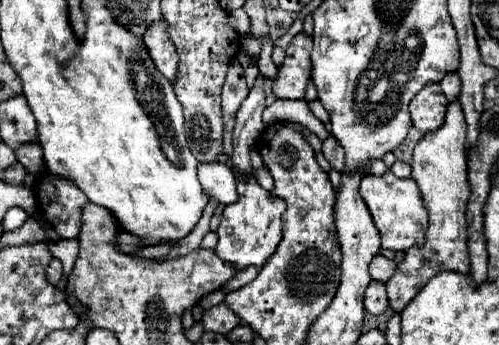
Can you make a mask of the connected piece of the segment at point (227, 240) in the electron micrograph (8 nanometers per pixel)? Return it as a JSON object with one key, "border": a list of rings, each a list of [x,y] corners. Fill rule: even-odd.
{"border":[[[248,172],[248,176],[236,176],[236,180],[238,180],[236,184],[238,184],[240,198],[234,204],[226,206],[222,212],[222,220],[218,226],[220,242],[214,250],[222,260],[234,264],[238,270],[242,270],[250,264],[260,268],[274,254],[278,242],[282,240],[282,220],[280,218],[286,210],[286,204],[278,196],[264,190],[258,184],[254,172]]]}

